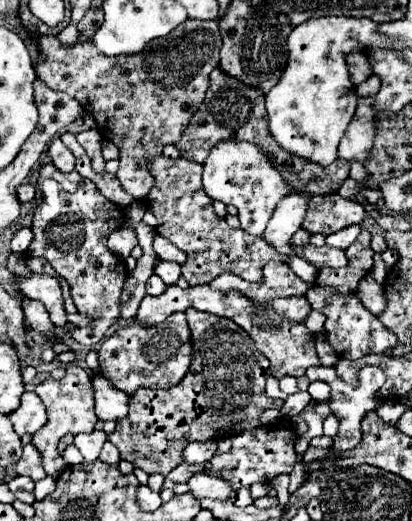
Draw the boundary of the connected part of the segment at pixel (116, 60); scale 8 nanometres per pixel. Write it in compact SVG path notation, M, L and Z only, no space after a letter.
M187 19L181 27L173 29L169 35L161 39L153 39L151 47L137 53L137 55L119 55L107 57L103 55L93 43L87 39L79 39L73 47L63 47L55 35L45 35L37 39L39 57L35 63L35 75L39 81L45 81L53 91L65 91L73 95L87 113L91 113L97 121L101 135L113 141L121 151L121 165L117 177L125 191L129 191L135 199L143 199L149 189L153 187L153 177L147 169L147 163L163 153L163 147L169 143L177 143L199 109L199 103L205 97L209 87L209 73L219 65L219 49L221 49L221 35L217 21L197 21Z

